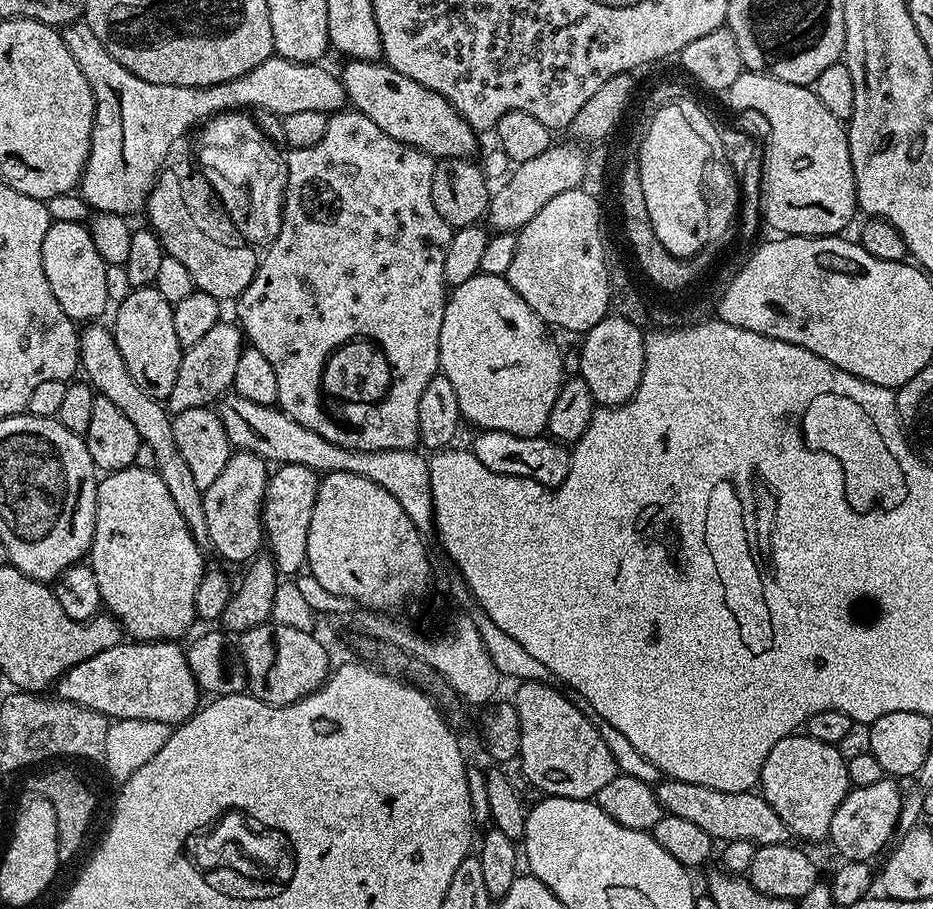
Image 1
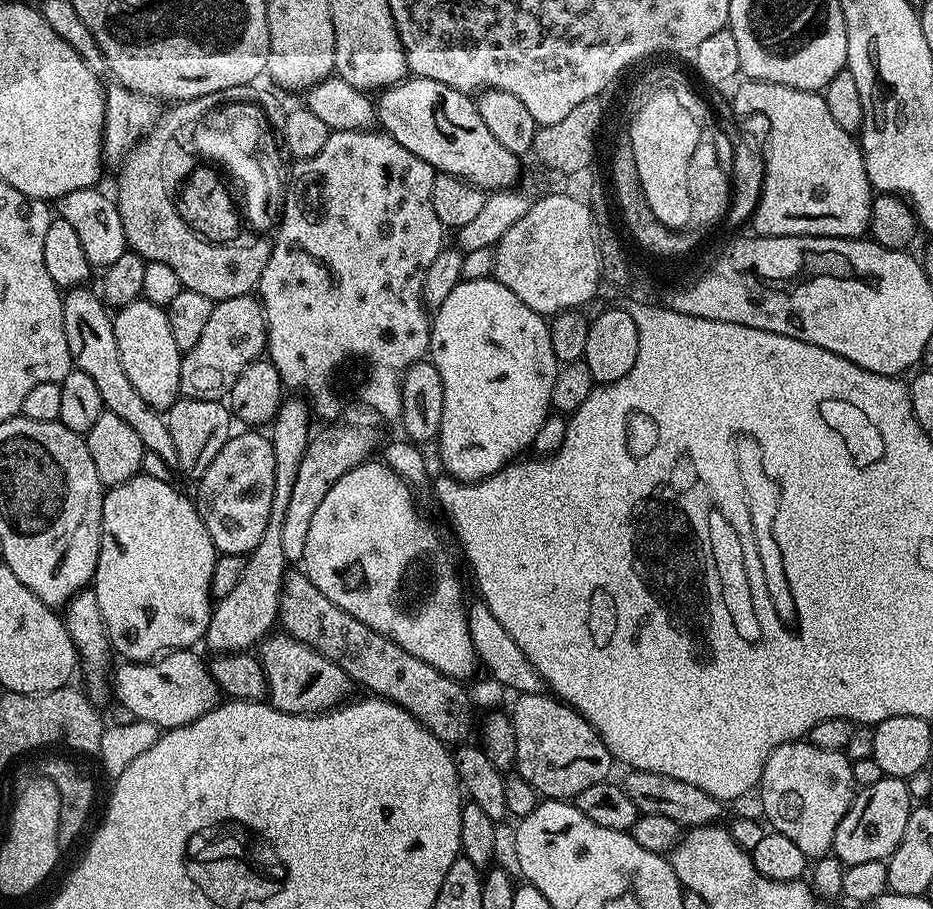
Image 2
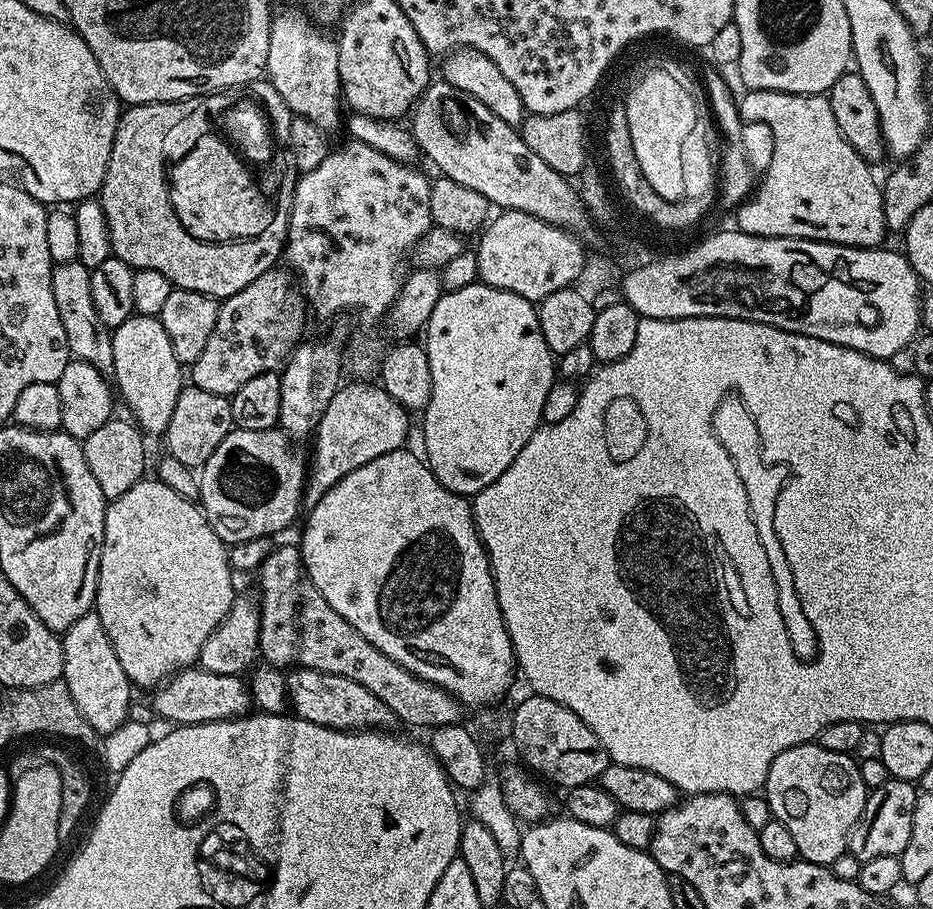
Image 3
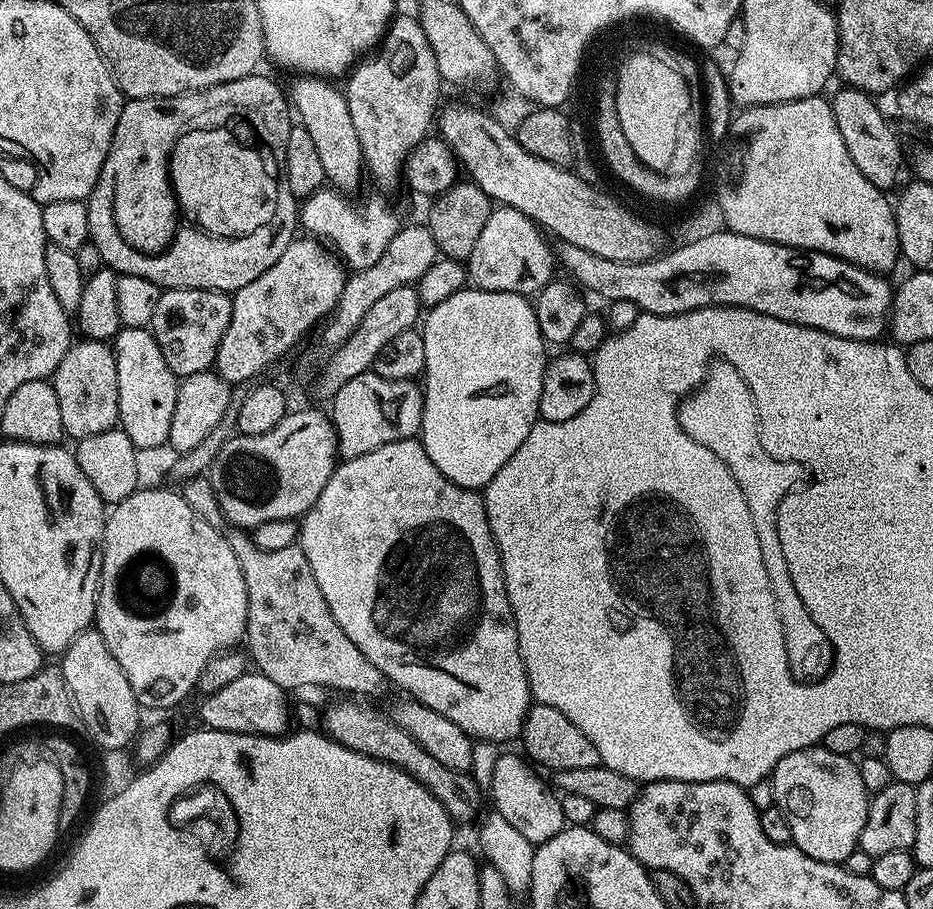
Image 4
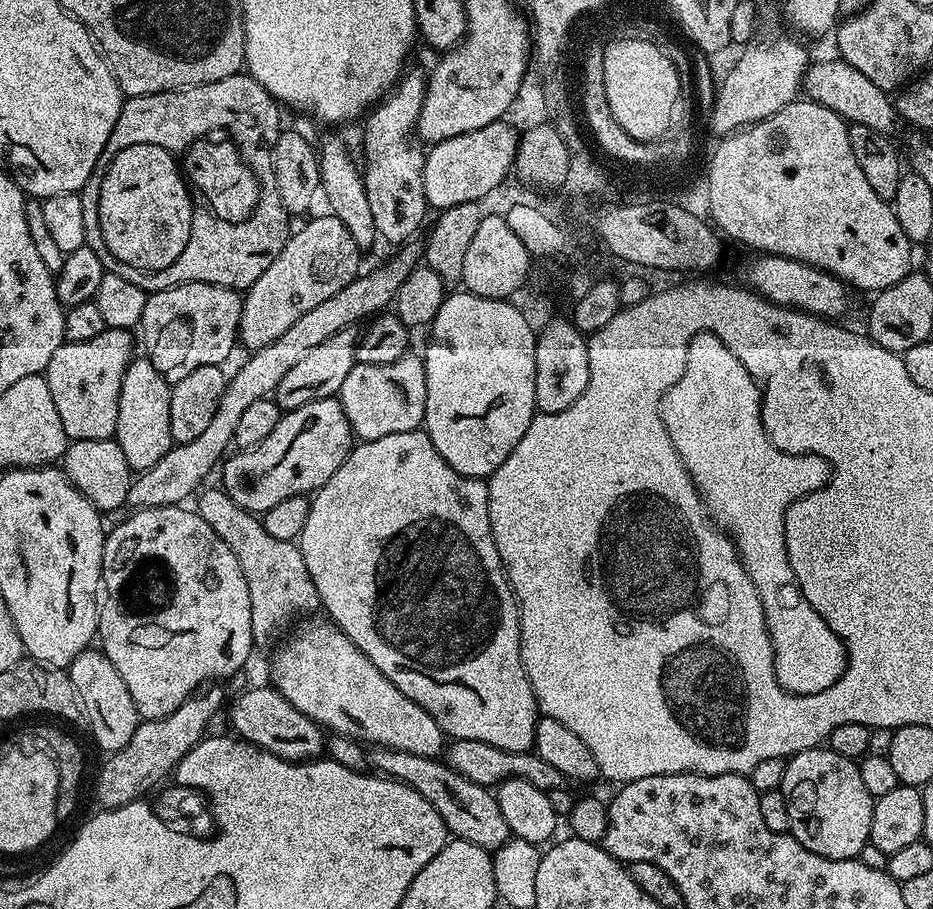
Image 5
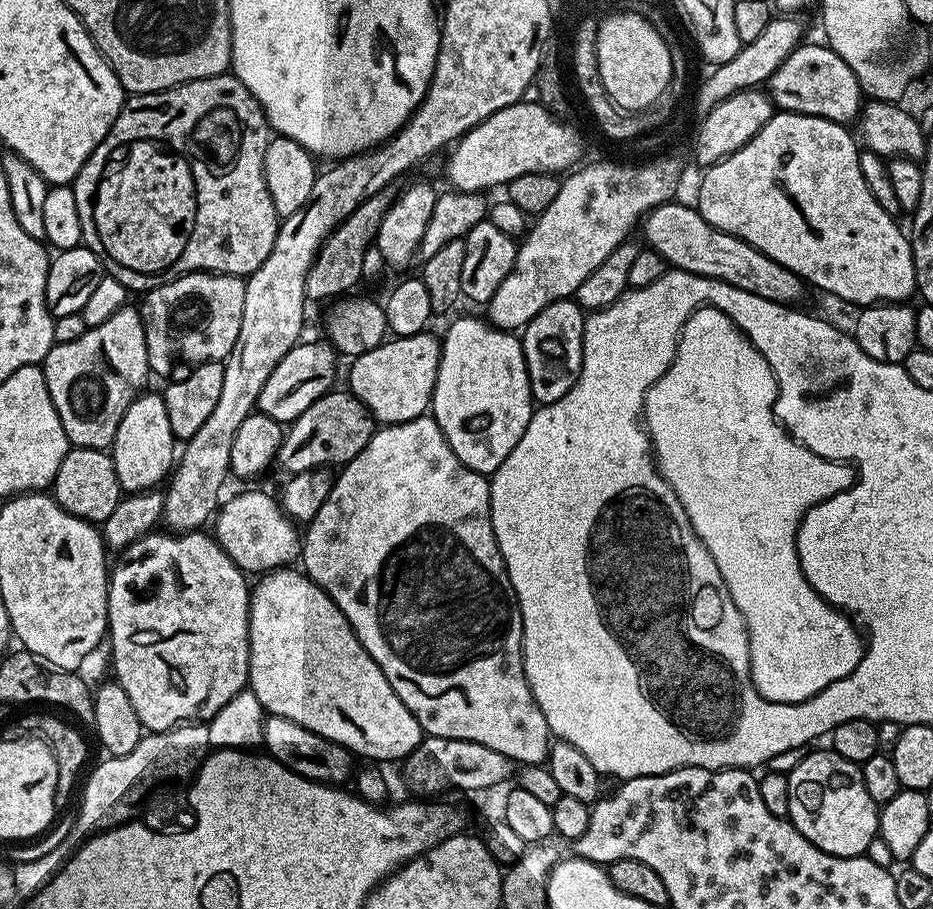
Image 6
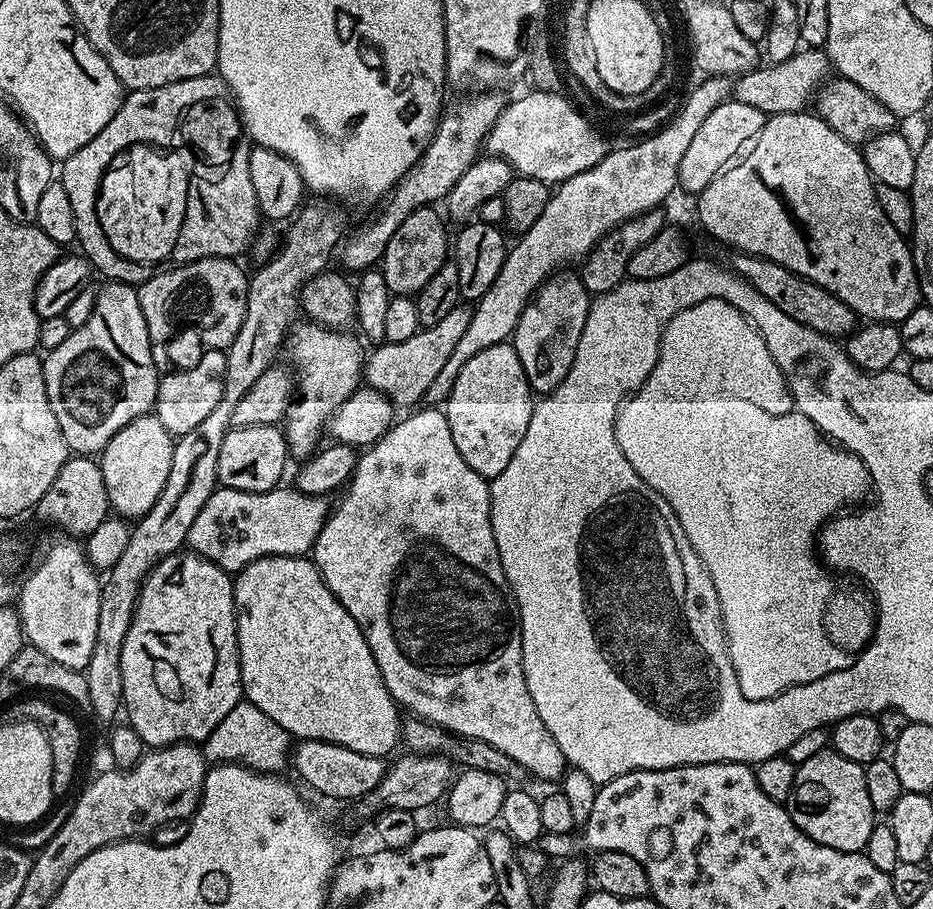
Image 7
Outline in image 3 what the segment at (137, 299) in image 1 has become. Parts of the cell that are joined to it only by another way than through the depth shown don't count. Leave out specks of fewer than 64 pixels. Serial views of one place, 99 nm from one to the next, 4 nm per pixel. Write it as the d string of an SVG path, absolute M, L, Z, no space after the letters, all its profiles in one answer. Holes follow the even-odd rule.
M133 314L112 332L112 345L115 391L124 398L125 406L132 411L131 419L141 432L149 437L163 437L164 431L170 426L170 418L182 387L182 365L174 354L174 346L170 346L170 334L166 334L159 316Z

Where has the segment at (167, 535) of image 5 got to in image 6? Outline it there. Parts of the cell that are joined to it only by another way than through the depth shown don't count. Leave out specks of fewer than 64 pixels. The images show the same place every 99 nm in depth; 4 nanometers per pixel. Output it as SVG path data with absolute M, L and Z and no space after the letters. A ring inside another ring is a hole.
M153 530L147 536L140 536L132 543L129 548L123 549L119 553L120 561L113 563L110 568L108 577L108 630L107 635L112 636L112 668L116 683L122 686L122 690L126 690L126 698L130 698L130 703L134 706L134 714L138 714L141 729L148 732L165 732L168 728L174 728L177 724L185 722L207 722L212 719L214 714L218 714L218 710L222 710L222 706L226 706L226 702L230 702L230 698L234 698L238 693L248 688L248 602L250 599L250 584L247 584L245 573L241 572L238 565L232 561L226 554L226 550L222 550L222 546L211 535L207 536L207 531L197 530L194 532L182 532L173 534L168 530Z

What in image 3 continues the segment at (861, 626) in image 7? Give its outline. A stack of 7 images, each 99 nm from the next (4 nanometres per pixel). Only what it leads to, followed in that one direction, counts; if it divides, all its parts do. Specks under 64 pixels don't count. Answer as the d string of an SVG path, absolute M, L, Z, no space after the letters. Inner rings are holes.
M729 394L720 401L712 419L712 429L718 442L722 442L722 446L730 454L730 458L742 478L742 486L746 490L752 521L758 530L758 538L766 550L768 575L774 585L774 604L780 617L784 619L784 629L790 638L790 646L799 660L805 662L815 660L818 650L818 634L814 634L814 626L810 626L810 618L806 618L806 610L802 610L802 602L798 598L798 590L794 586L794 574L790 574L790 562L786 562L786 550L782 550L782 542L778 542L776 533L776 503L786 479L785 469L766 459L765 453L762 451L758 426L743 400L735 395Z

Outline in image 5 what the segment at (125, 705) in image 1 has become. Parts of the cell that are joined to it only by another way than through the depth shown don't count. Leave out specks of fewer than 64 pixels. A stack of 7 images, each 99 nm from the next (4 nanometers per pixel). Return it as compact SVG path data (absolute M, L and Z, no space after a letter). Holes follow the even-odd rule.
M275 687L252 688L244 692L232 704L232 720L230 716L230 728L241 740L247 740L250 744L256 744L265 748L270 754L274 754L283 760L303 762L323 757L326 752L326 732L319 724L316 724L302 710L290 706L281 692Z

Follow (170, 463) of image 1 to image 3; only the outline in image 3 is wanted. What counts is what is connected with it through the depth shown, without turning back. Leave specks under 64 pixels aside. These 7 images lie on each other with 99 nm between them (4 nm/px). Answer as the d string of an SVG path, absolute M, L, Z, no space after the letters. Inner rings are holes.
M77 259L55 265L52 269L54 301L66 330L71 355L82 362L90 362L90 366L108 374L114 366L112 332L104 325L102 318L98 318L98 310L94 310L94 297L90 295L91 273L92 269Z

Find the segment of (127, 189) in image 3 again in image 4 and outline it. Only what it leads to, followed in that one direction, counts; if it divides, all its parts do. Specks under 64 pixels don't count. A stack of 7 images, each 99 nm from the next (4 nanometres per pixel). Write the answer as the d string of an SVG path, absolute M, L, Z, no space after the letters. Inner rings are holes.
M253 74L247 76L246 78L238 78L234 82L216 84L213 86L213 88L202 89L201 92L184 92L181 94L181 96L151 96L150 98L142 98L141 100L129 99L127 103L125 103L122 114L118 118L118 126L112 135L110 150L104 159L102 174L98 174L98 182L94 186L94 190L89 194L86 201L88 206L88 234L90 237L90 242L94 246L98 246L98 254L100 255L101 261L103 261L107 267L111 268L113 272L122 276L125 276L126 274L138 274L138 278L150 278L150 282L154 282L161 290L167 290L169 288L201 288L202 290L214 290L215 292L227 292L229 294L235 294L235 292L238 291L238 289L240 289L242 286L246 286L250 282L254 282L254 278L258 278L258 274L266 274L266 270L270 270L270 266L274 266L274 262L278 262L278 258L282 258L282 250L286 250L286 246L290 246L290 242L292 240L260 240L260 242L254 242L254 244L250 242L250 244L248 244L248 250L254 254L254 258L228 258L228 256L226 256L226 252L232 252L230 248L234 248L234 246L242 248L244 244L240 244L240 242L238 242L238 244L232 244L232 234L230 234L230 232L214 232L214 230L212 230L212 242L214 242L214 246L206 246L206 250L220 250L220 252L192 252L192 228L190 228L190 226L188 226L188 222L186 222L186 226L184 226L184 234L182 234L182 236L176 240L176 244L174 244L174 246L172 246L172 250L168 252L168 258L148 260L148 258L142 258L142 256L136 256L134 252L128 252L128 250L122 246L122 242L120 242L120 238L118 238L118 234L116 234L116 230L114 230L114 226L112 226L112 220L110 220L110 194L112 194L112 168L114 168L114 164L120 164L120 162L124 162L124 160L142 158L142 156L162 156L162 154L164 154L164 160L166 160L166 164L170 164L170 178L172 178L172 176L174 176L174 156L176 156L176 148L178 148L180 128L182 128L182 126L184 126L184 124L186 124L186 122L192 118L192 106L202 106L202 104L222 104L222 102L234 102L234 104L238 104L238 106L248 106L248 108L250 108L250 118L252 118L254 122L266 122L266 134L272 138L272 146L274 146L274 148L282 148L282 144L286 144L286 138L290 138L290 130L292 129L294 123L294 116L290 111L290 100L286 95L285 89L283 92L283 90L280 89L270 77L260 75L261 74Z

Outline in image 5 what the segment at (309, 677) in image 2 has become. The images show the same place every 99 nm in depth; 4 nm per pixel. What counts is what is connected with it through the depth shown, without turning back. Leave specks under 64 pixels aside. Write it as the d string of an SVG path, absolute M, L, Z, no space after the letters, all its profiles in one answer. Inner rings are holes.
M379 746L373 747L367 755L369 765L377 773L401 780L406 786L418 790L418 794L422 794L422 798L426 798L426 802L438 810L442 822L455 839L474 842L474 846L482 846L489 854L495 853L510 839L506 819L502 816L492 788L484 788L478 782L470 782L470 778L462 778L462 774L458 774L446 762L431 756L406 754L402 750Z

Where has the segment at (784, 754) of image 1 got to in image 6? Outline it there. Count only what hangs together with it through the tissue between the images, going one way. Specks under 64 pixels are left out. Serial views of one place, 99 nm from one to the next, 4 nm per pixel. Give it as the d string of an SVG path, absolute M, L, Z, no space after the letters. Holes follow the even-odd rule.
M831 750L809 751L802 758L802 762L798 762L798 766L794 766L794 770L787 773L787 777L790 782L790 810L787 819L792 821L806 839L814 842L814 846L818 846L818 850L826 854L862 856L867 853L870 842L877 839L880 831L880 814L874 798L870 798L866 791L866 782L862 782L859 764L850 762Z

